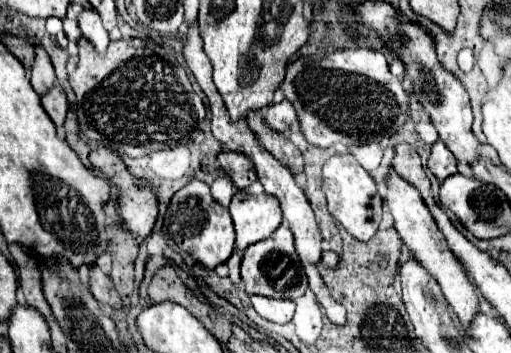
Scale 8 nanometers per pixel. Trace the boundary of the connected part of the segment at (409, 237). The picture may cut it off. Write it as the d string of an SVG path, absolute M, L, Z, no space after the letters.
M389 168L389 176L385 180L385 190L383 190L383 208L391 214L393 218L393 226L399 232L405 248L417 258L417 262L429 272L433 274L433 278L439 282L449 306L455 310L455 314L459 316L463 326L469 326L469 322L473 320L473 316L477 314L479 308L479 296L477 290L471 286L467 272L463 268L461 262L457 262L455 254L449 250L445 236L441 234L441 230L437 228L437 224L433 222L433 216L429 214L429 208L425 206L421 194L417 192L417 188L407 182L403 176L399 176L395 172L395 168Z

